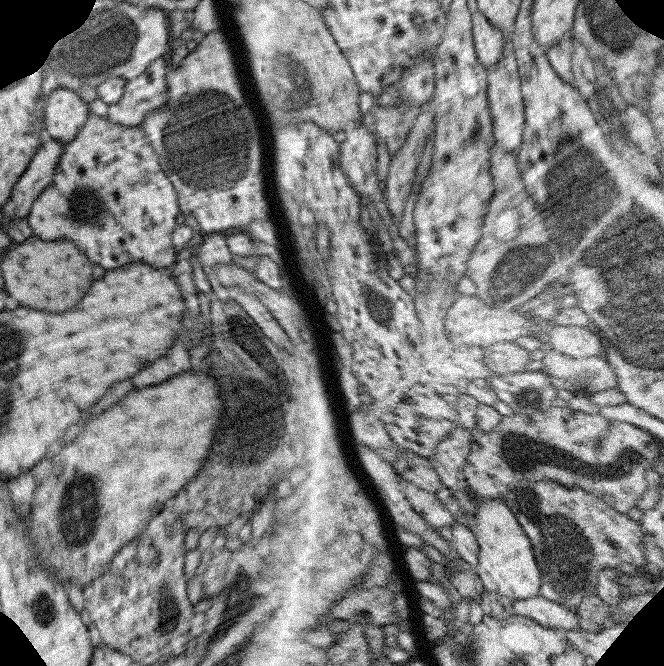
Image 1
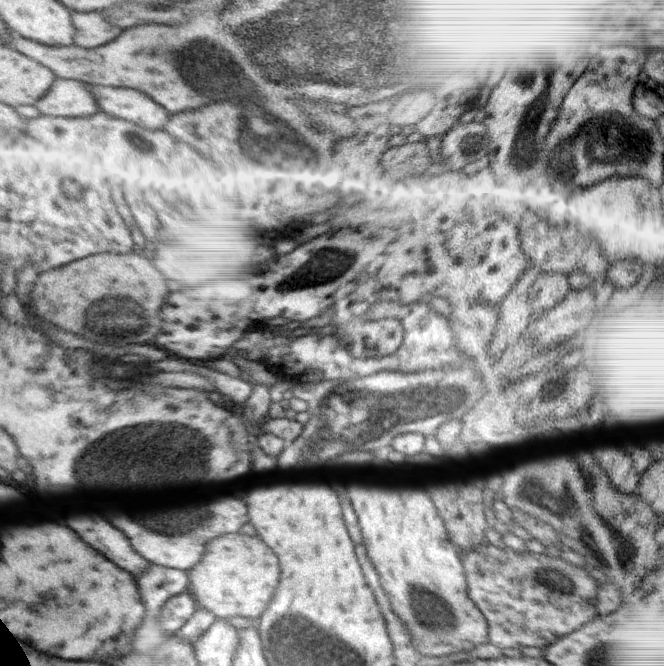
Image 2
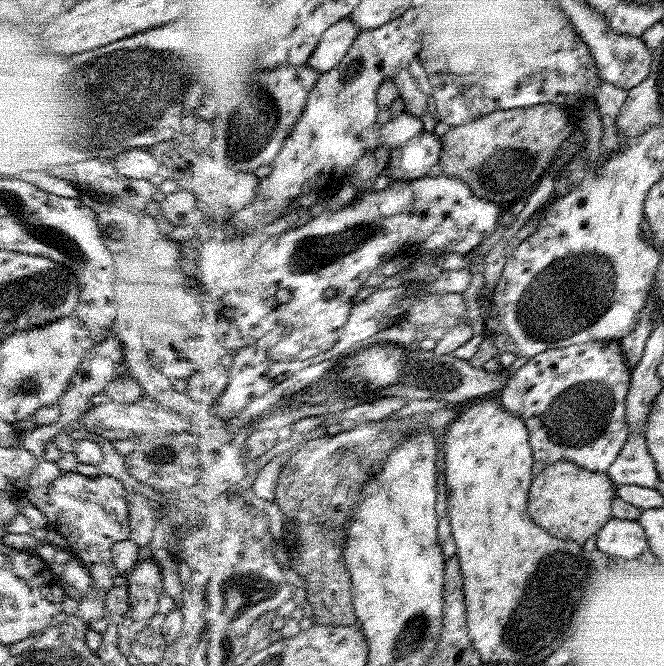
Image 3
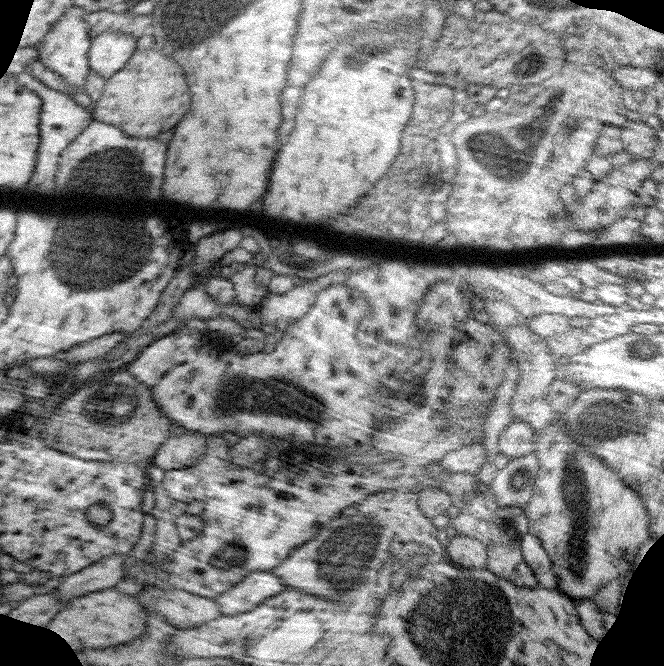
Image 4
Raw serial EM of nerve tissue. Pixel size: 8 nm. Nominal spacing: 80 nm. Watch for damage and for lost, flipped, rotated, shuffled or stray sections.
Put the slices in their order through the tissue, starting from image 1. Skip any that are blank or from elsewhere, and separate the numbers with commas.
1, 2, 3, 4

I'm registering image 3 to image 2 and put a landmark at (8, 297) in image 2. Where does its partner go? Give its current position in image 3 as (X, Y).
(589, 98)

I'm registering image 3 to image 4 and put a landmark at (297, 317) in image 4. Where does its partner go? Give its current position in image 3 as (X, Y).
(359, 310)

